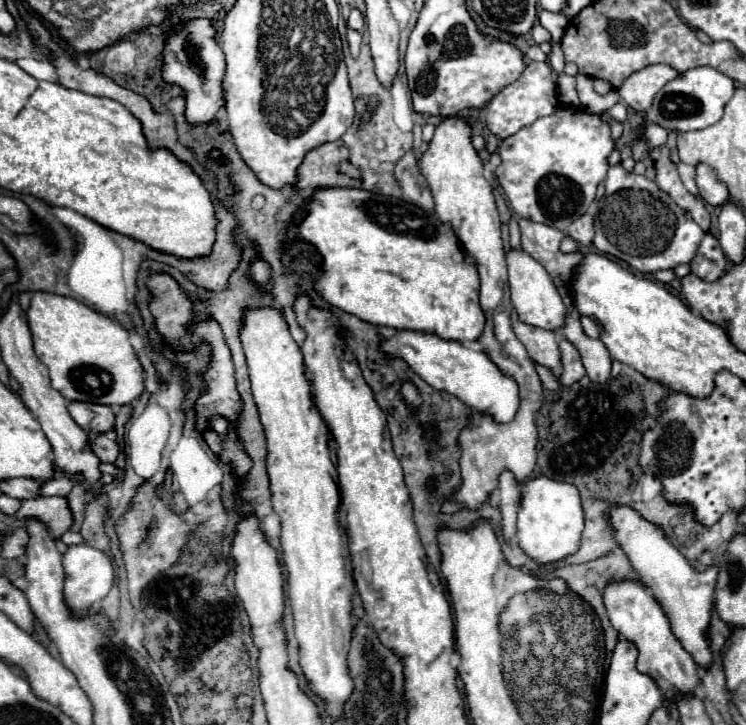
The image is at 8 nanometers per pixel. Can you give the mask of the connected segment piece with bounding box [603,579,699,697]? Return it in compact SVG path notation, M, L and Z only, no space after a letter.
M611 579L603 591L603 603L609 613L609 621L613 629L619 631L619 635L629 639L639 649L637 669L641 673L651 675L667 697L669 693L673 693L673 689L689 689L689 693L695 689L699 681L697 665L671 633L669 621L661 611L661 605L647 591L647 587L631 579Z

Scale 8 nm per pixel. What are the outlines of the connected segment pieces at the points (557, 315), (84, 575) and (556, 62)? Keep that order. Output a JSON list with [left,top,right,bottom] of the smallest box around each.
[[507,249,567,331],[63,543,115,619],[549,45,565,75]]

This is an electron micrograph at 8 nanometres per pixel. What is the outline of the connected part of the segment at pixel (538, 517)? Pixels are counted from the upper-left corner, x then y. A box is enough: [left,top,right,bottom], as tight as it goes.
[517,475,583,563]

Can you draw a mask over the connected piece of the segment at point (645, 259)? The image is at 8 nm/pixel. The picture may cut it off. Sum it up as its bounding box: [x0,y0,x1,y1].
[593,165,703,273]

